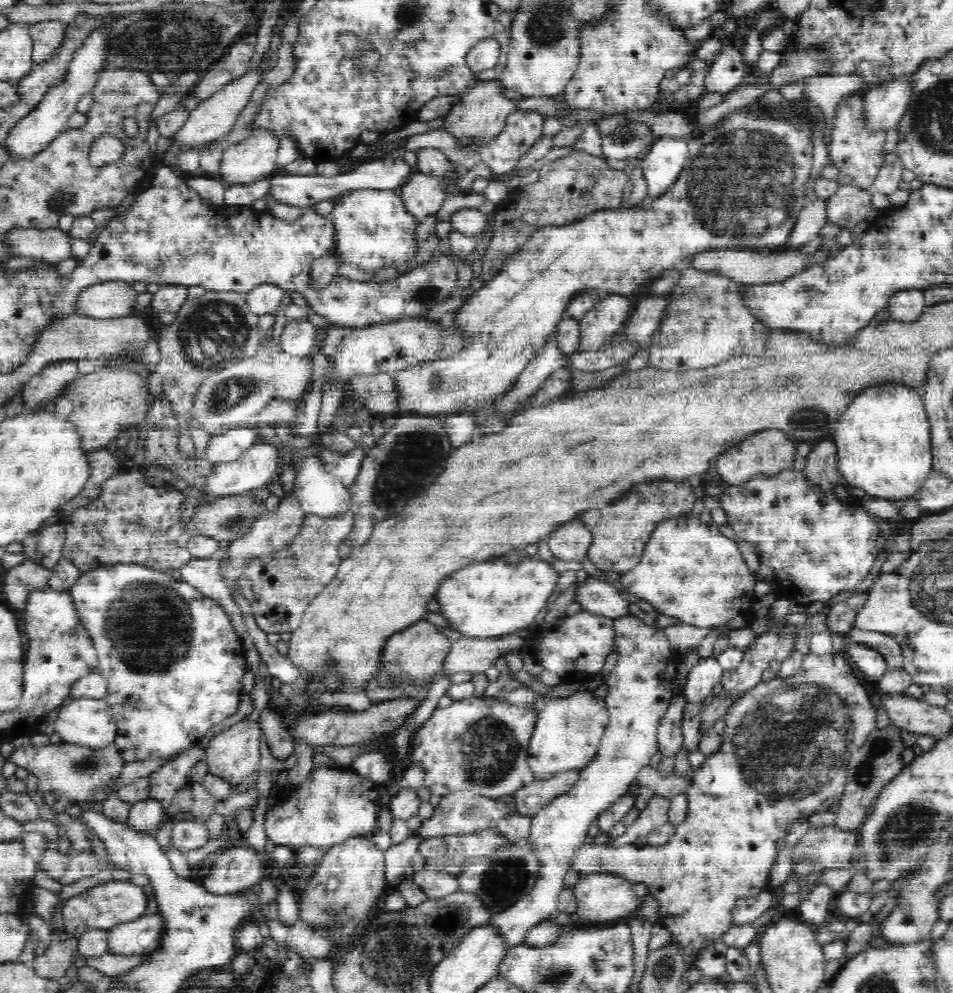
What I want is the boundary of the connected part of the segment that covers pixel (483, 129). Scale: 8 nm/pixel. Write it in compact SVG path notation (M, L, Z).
M492 81L475 83L462 94L459 101L445 117L444 130L456 138L461 152L468 151L468 154L477 156L477 150L482 145L487 145L490 141L502 132L502 126L506 114L516 110L515 104L511 100L501 96L500 84Z

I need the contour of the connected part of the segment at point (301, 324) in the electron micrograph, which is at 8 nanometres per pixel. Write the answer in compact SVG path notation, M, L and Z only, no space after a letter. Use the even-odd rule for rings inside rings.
M300 317L287 322L280 336L282 348L292 355L312 354L320 323L314 317Z

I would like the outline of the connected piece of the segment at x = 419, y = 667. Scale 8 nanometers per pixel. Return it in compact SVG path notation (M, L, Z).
M422 617L408 628L403 628L402 632L397 632L389 638L385 644L381 672L376 674L375 679L378 685L383 685L386 683L387 676L402 666L413 675L412 684L420 684L422 680L430 678L430 674L434 674L440 668L442 660L450 652L452 645L452 640L442 633L440 626L436 626Z

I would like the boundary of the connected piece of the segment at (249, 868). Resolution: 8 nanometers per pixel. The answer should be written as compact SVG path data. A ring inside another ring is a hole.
M246 846L232 847L223 849L220 854L216 855L215 859L211 860L211 864L201 874L204 877L202 886L212 894L226 894L236 890L243 890L263 879L262 876L263 859L258 857L256 851L252 847Z

